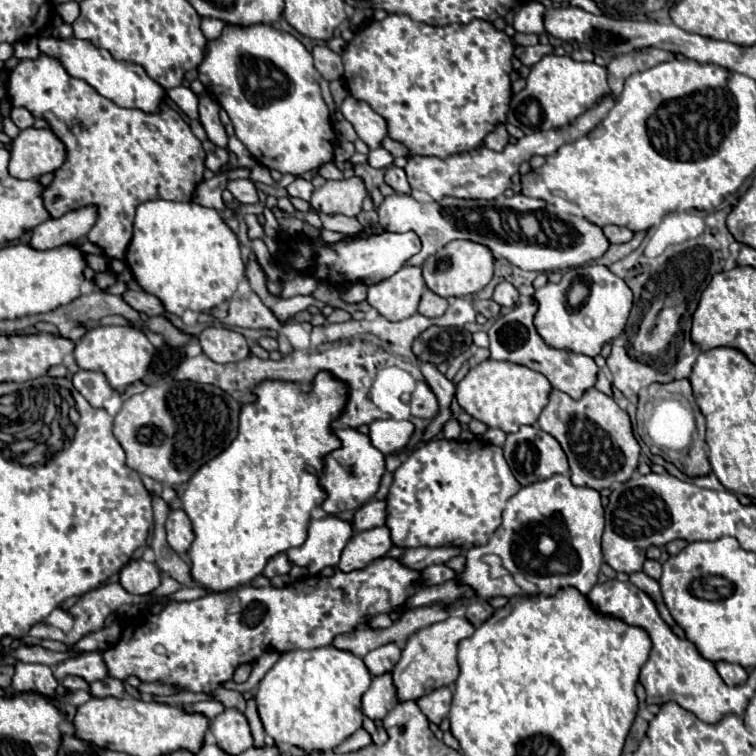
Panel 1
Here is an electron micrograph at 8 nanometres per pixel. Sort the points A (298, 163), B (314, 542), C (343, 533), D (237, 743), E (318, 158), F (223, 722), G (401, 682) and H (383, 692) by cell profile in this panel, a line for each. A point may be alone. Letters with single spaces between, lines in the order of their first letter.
A E
B C
D F
G
H

